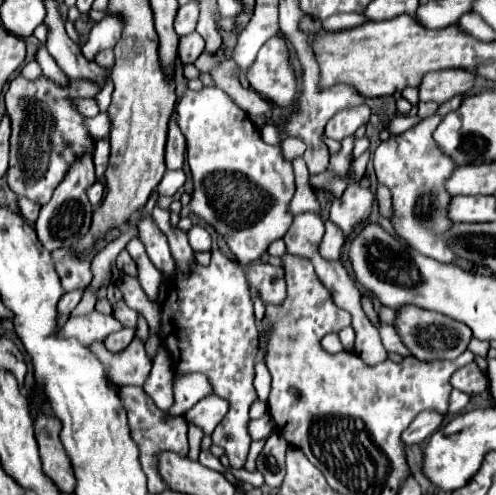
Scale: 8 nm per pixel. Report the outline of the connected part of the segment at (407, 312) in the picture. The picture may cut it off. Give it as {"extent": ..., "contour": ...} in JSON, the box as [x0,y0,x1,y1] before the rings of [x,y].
{"extent":[396,306,472,362],"contour":[[[404,306],[402,310],[398,310],[398,318],[396,318],[396,332],[400,334],[402,342],[406,344],[406,348],[424,362],[432,362],[432,360],[454,360],[458,354],[462,354],[470,340],[472,340],[472,332],[466,324],[452,320],[444,314],[438,312],[430,312],[430,310],[422,310],[422,308],[414,308],[414,306]]]}

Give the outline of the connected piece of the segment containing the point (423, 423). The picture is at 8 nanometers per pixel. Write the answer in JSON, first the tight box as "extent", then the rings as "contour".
{"extent":[402,410,444,446],"contour":[[[426,410],[422,414],[418,414],[412,424],[406,428],[406,432],[402,432],[402,442],[406,446],[412,444],[420,444],[422,440],[426,440],[434,430],[440,428],[440,424],[444,422],[444,416],[434,412],[434,410]]]}

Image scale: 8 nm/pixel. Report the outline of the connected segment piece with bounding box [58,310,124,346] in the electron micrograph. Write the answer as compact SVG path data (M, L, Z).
M92 310L86 316L70 316L66 324L58 330L58 338L76 338L80 344L88 346L94 340L104 340L108 334L122 330L124 326L110 314Z

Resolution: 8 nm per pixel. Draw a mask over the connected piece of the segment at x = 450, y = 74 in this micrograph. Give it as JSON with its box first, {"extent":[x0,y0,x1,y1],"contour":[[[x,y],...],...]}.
{"extent":[420,70,474,102],"contour":[[[438,70],[424,76],[420,90],[420,102],[446,102],[456,94],[466,94],[474,86],[474,74],[468,70]]]}

